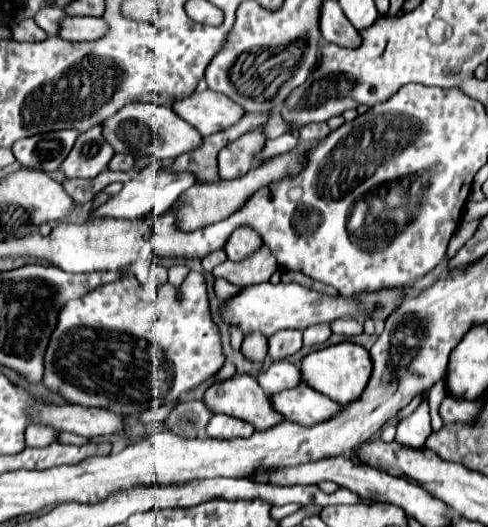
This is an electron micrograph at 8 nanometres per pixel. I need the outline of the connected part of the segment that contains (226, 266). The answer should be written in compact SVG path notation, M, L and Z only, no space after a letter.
M261 245L259 251L249 255L243 261L225 261L213 269L215 277L223 277L235 285L257 285L269 281L269 277L279 271L277 259L267 245Z

